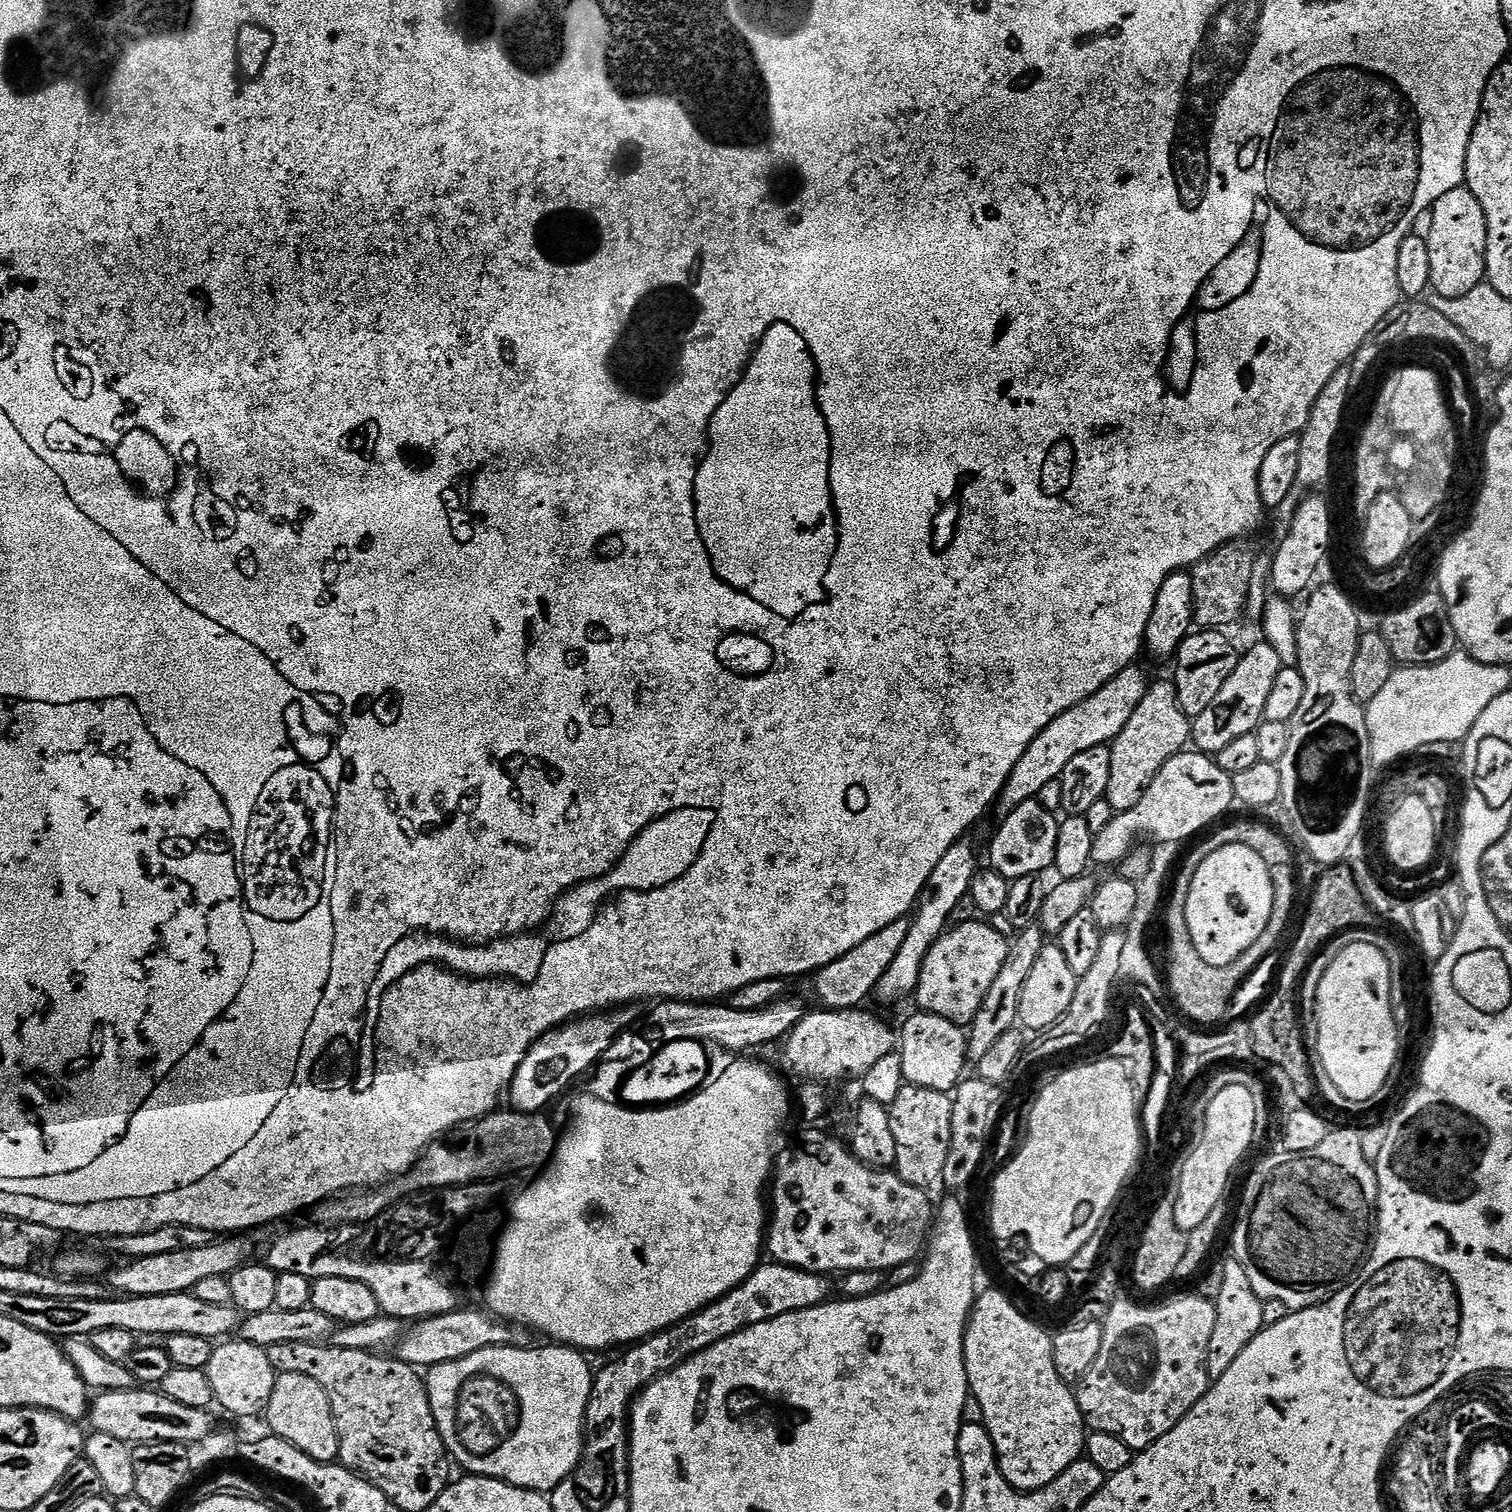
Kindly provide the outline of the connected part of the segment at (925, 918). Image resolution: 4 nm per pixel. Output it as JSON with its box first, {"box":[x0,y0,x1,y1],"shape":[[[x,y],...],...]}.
{"box":[874,840,978,1004],"shape":[[[966,840],[956,841],[942,856],[942,861],[938,862],[938,866],[934,868],[934,873],[928,879],[928,887],[922,891],[917,906],[909,919],[906,939],[902,942],[898,955],[879,979],[874,993],[875,999],[878,998],[882,1003],[890,1004],[904,994],[910,996],[915,993],[922,962],[925,961],[930,946],[947,929],[950,913],[957,906],[958,901],[968,894],[970,882],[977,870],[978,864],[976,864],[974,850],[966,843]]]}

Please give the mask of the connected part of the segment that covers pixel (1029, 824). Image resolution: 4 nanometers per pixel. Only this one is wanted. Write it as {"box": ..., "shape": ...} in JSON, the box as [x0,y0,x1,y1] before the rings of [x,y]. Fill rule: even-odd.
{"box":[988,799,1060,882],"shape":[[[1035,799],[1022,802],[1022,806],[1011,809],[1005,816],[1008,817],[993,834],[992,845],[988,848],[988,856],[992,859],[991,867],[1002,873],[1010,882],[1023,876],[1036,876],[1047,868],[1049,871],[1056,862],[1060,829],[1057,813],[1048,812]]]}

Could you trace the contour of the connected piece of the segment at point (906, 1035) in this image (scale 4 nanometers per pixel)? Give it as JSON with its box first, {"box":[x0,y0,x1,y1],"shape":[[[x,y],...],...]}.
{"box":[898,1011,968,1093],"shape":[[[917,1011],[915,1015],[898,1028],[898,1053],[903,1079],[914,1088],[951,1093],[965,1075],[964,1064],[968,1060],[965,1029],[932,1012]]]}

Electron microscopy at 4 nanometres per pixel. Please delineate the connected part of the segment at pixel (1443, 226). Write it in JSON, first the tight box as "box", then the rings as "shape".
{"box":[1426,186,1486,301],"shape":[[[1467,186],[1442,194],[1430,209],[1432,221],[1428,224],[1426,239],[1430,254],[1430,288],[1441,296],[1441,301],[1457,300],[1474,290],[1485,279],[1486,214],[1478,206],[1478,198]]]}

